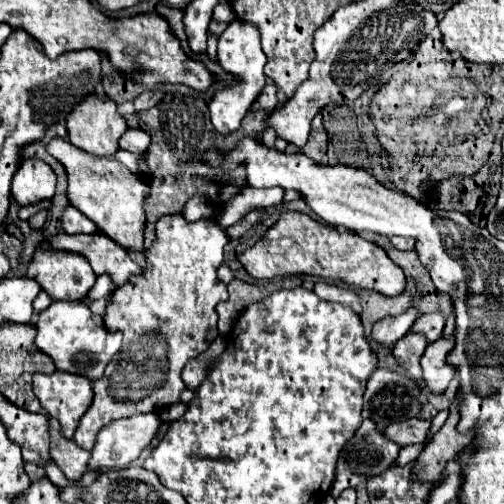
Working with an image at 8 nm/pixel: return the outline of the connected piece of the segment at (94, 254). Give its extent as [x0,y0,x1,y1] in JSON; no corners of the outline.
[49,232,143,290]

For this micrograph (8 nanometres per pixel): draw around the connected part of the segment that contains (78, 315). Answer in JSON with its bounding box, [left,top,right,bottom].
[35,302,121,380]

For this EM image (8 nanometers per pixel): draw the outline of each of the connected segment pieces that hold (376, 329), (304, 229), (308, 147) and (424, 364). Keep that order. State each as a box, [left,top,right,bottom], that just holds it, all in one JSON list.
[[371,308,417,346],[239,212,407,296],[299,128,327,162],[421,338,453,394]]

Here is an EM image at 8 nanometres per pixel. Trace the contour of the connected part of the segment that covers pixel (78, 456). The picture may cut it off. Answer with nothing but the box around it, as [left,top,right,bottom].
[49,418,91,482]

